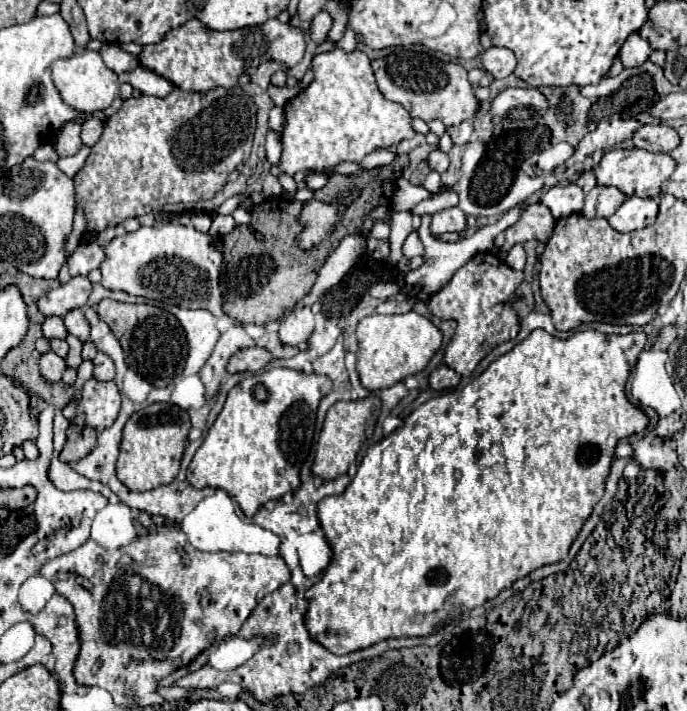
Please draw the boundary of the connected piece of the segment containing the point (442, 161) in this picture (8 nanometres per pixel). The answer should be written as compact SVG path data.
M435 148L435 150L427 156L427 164L429 164L431 170L435 170L435 172L441 174L441 172L445 172L447 166L449 166L449 156L447 156L443 150Z

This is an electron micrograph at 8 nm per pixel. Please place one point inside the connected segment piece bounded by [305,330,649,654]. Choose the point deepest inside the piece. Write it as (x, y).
(479, 487)

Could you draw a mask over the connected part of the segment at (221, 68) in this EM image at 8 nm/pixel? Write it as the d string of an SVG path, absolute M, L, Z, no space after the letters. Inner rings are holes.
M193 18L181 28L171 30L171 34L163 38L163 42L143 46L139 62L141 66L153 70L155 74L179 86L181 90L207 92L219 86L223 88L237 86L239 76L247 66L257 66L273 60L285 64L287 68L293 68L303 60L305 48L307 44L303 30L293 28L291 24L283 24L277 18L271 18L261 26L231 32L215 32Z

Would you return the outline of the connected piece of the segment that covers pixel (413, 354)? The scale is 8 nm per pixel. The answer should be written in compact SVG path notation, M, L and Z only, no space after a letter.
M405 312L395 316L371 314L363 318L357 326L357 374L361 378L363 388L369 392L389 388L401 382L405 376L421 372L431 356L441 348L441 332L433 326L431 320L417 312Z

